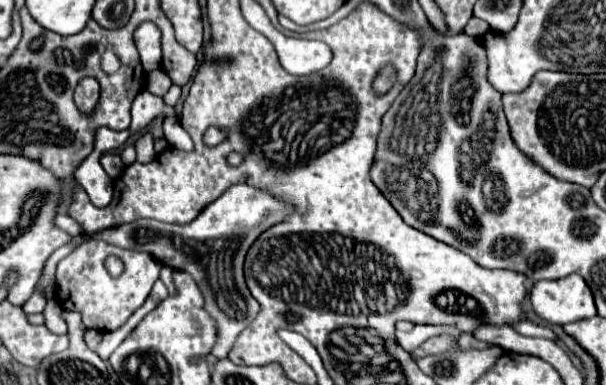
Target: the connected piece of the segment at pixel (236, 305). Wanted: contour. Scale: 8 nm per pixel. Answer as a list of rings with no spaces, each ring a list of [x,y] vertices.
[[[233,184],[189,224],[179,226],[157,220],[135,220],[131,224],[101,230],[99,234],[93,234],[91,240],[103,240],[119,248],[151,254],[163,266],[191,274],[205,298],[205,310],[213,320],[217,320],[217,342],[211,354],[217,358],[227,358],[235,338],[249,326],[259,310],[259,304],[245,286],[245,254],[261,232],[283,220],[285,212],[289,212],[289,206],[265,190],[247,184]]]

